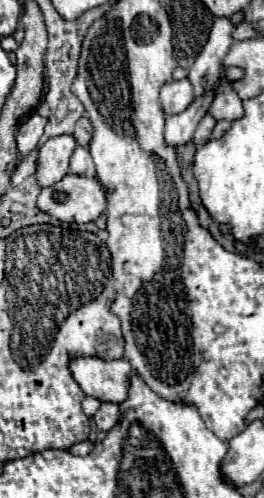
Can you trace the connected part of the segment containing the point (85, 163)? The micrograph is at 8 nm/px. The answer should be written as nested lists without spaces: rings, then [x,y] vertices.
[[[78,146],[70,158],[70,172],[72,174],[80,174],[86,178],[94,178],[96,176],[96,168],[94,168],[94,160],[88,152],[88,148]]]

